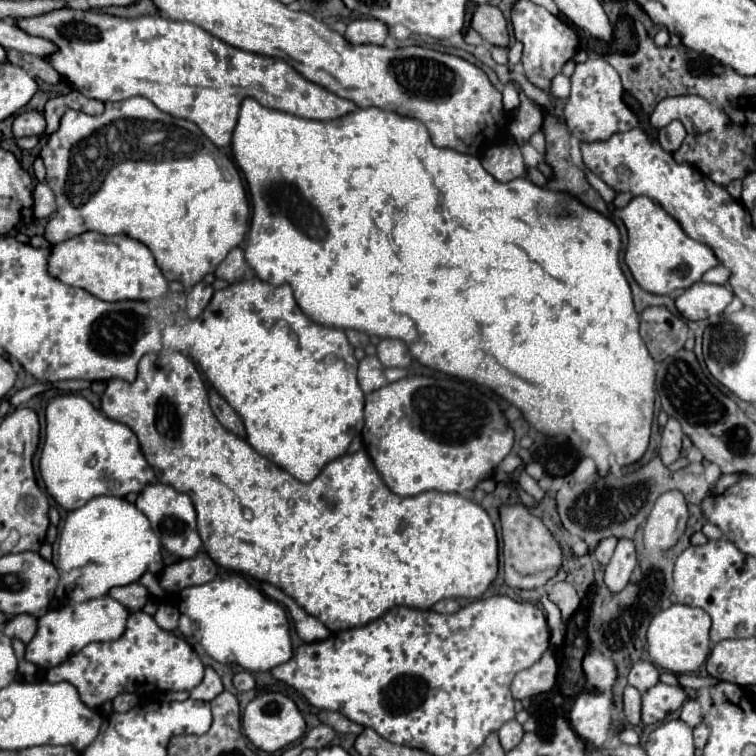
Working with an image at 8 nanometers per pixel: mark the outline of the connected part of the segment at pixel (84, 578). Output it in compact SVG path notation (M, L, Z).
M94 497L84 507L72 511L62 525L57 543L57 554L53 554L52 562L60 571L60 585L64 587L68 605L100 599L108 595L112 587L122 587L140 581L146 571L158 575L164 569L160 541L154 535L150 521L144 517L144 513L136 509L136 505L120 497Z

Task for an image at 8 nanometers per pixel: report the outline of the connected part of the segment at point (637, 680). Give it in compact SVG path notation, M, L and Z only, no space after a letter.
M638 661L630 669L628 683L632 687L636 687L640 693L644 693L646 689L650 689L652 685L658 683L658 677L660 677L660 671L656 665L652 665L650 661Z

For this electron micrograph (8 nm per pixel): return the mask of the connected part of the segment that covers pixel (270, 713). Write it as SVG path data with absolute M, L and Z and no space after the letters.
M264 693L264 695L254 697L246 705L246 711L242 715L242 725L244 725L244 733L250 739L250 743L266 753L276 753L276 751L292 745L306 731L304 717L300 715L296 703L282 693Z

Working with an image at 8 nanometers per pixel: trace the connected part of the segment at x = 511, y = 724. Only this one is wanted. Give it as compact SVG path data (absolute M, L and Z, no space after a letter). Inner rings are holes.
M512 719L512 721L508 721L506 725L500 727L498 735L500 735L500 743L502 743L504 751L510 751L510 749L514 749L522 741L524 731L522 731L522 725L516 719Z

